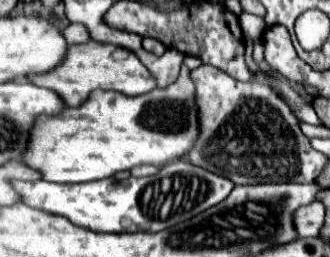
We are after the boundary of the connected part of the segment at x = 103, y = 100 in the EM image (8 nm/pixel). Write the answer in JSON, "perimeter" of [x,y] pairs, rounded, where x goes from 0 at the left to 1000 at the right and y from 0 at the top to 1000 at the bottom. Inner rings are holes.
{"perimeter":[[[552,265],[533,327],[497,350],[461,350],[430,374],[376,374],[364,358],[273,358],[267,389],[230,420],[194,420],[170,451],[115,451],[91,498],[85,576],[67,599],[73,638],[121,669],[139,708],[279,708],[333,693],[352,669],[394,661],[424,638],[497,646],[515,623],[564,599],[600,529],[600,436],[588,405],[588,342],[570,296],[570,265]]]}

